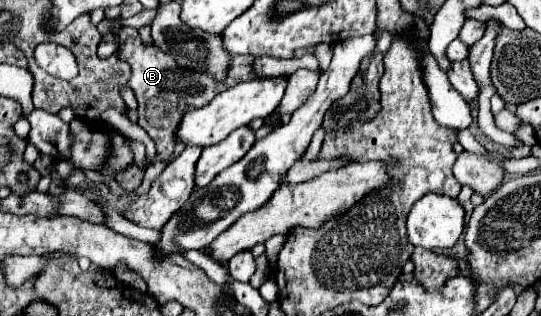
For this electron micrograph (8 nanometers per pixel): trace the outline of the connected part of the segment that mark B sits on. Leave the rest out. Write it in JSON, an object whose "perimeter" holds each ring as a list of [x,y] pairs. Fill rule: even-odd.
{"perimeter":[[[122,28],[118,32],[118,40],[120,40],[122,58],[128,60],[132,66],[132,78],[128,84],[134,90],[136,100],[138,100],[138,112],[140,112],[138,124],[154,140],[160,160],[168,160],[174,154],[176,132],[178,132],[178,126],[186,112],[206,106],[218,92],[230,88],[242,80],[256,78],[256,74],[250,70],[250,62],[254,60],[250,56],[234,56],[230,62],[226,80],[216,82],[208,74],[198,74],[198,72],[176,66],[176,62],[170,56],[162,54],[162,50],[158,50],[156,46],[144,46],[136,28]]]}

